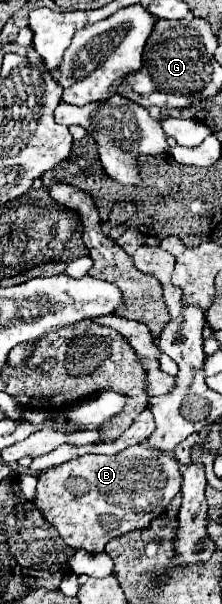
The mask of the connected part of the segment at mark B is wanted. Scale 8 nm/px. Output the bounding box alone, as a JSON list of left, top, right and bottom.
[33,445,183,553]

